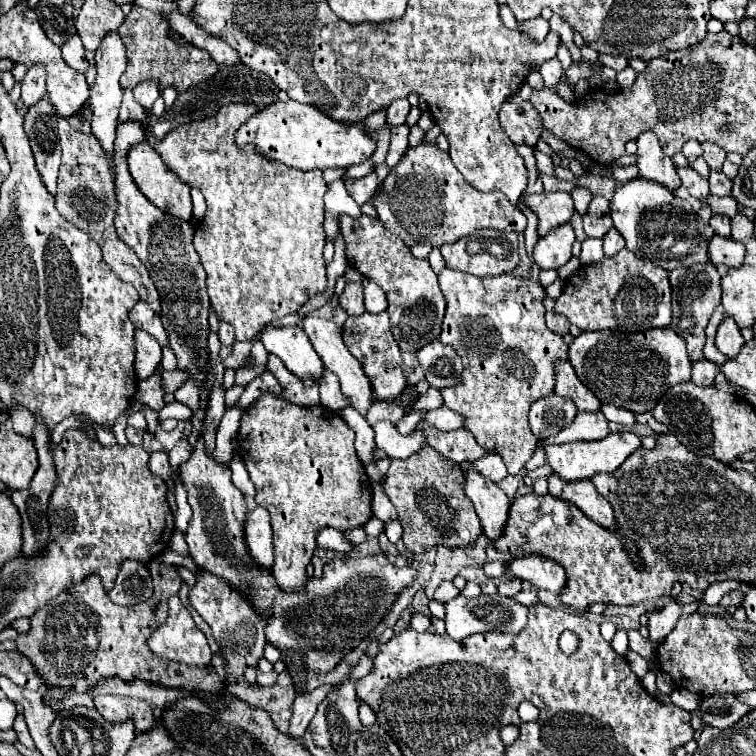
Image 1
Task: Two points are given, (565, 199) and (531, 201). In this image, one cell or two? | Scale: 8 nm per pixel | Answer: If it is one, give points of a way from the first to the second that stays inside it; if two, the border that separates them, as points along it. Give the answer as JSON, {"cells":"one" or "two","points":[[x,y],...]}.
{"cells":"one","points":[[541,207]]}

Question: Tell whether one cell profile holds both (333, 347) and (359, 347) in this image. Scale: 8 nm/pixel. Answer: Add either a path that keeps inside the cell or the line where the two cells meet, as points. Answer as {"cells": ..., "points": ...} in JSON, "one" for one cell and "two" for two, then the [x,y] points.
{"cells":"two","points":[[342,327],[342,337],[346,349],[363,365],[363,370],[371,381],[374,397]]}

